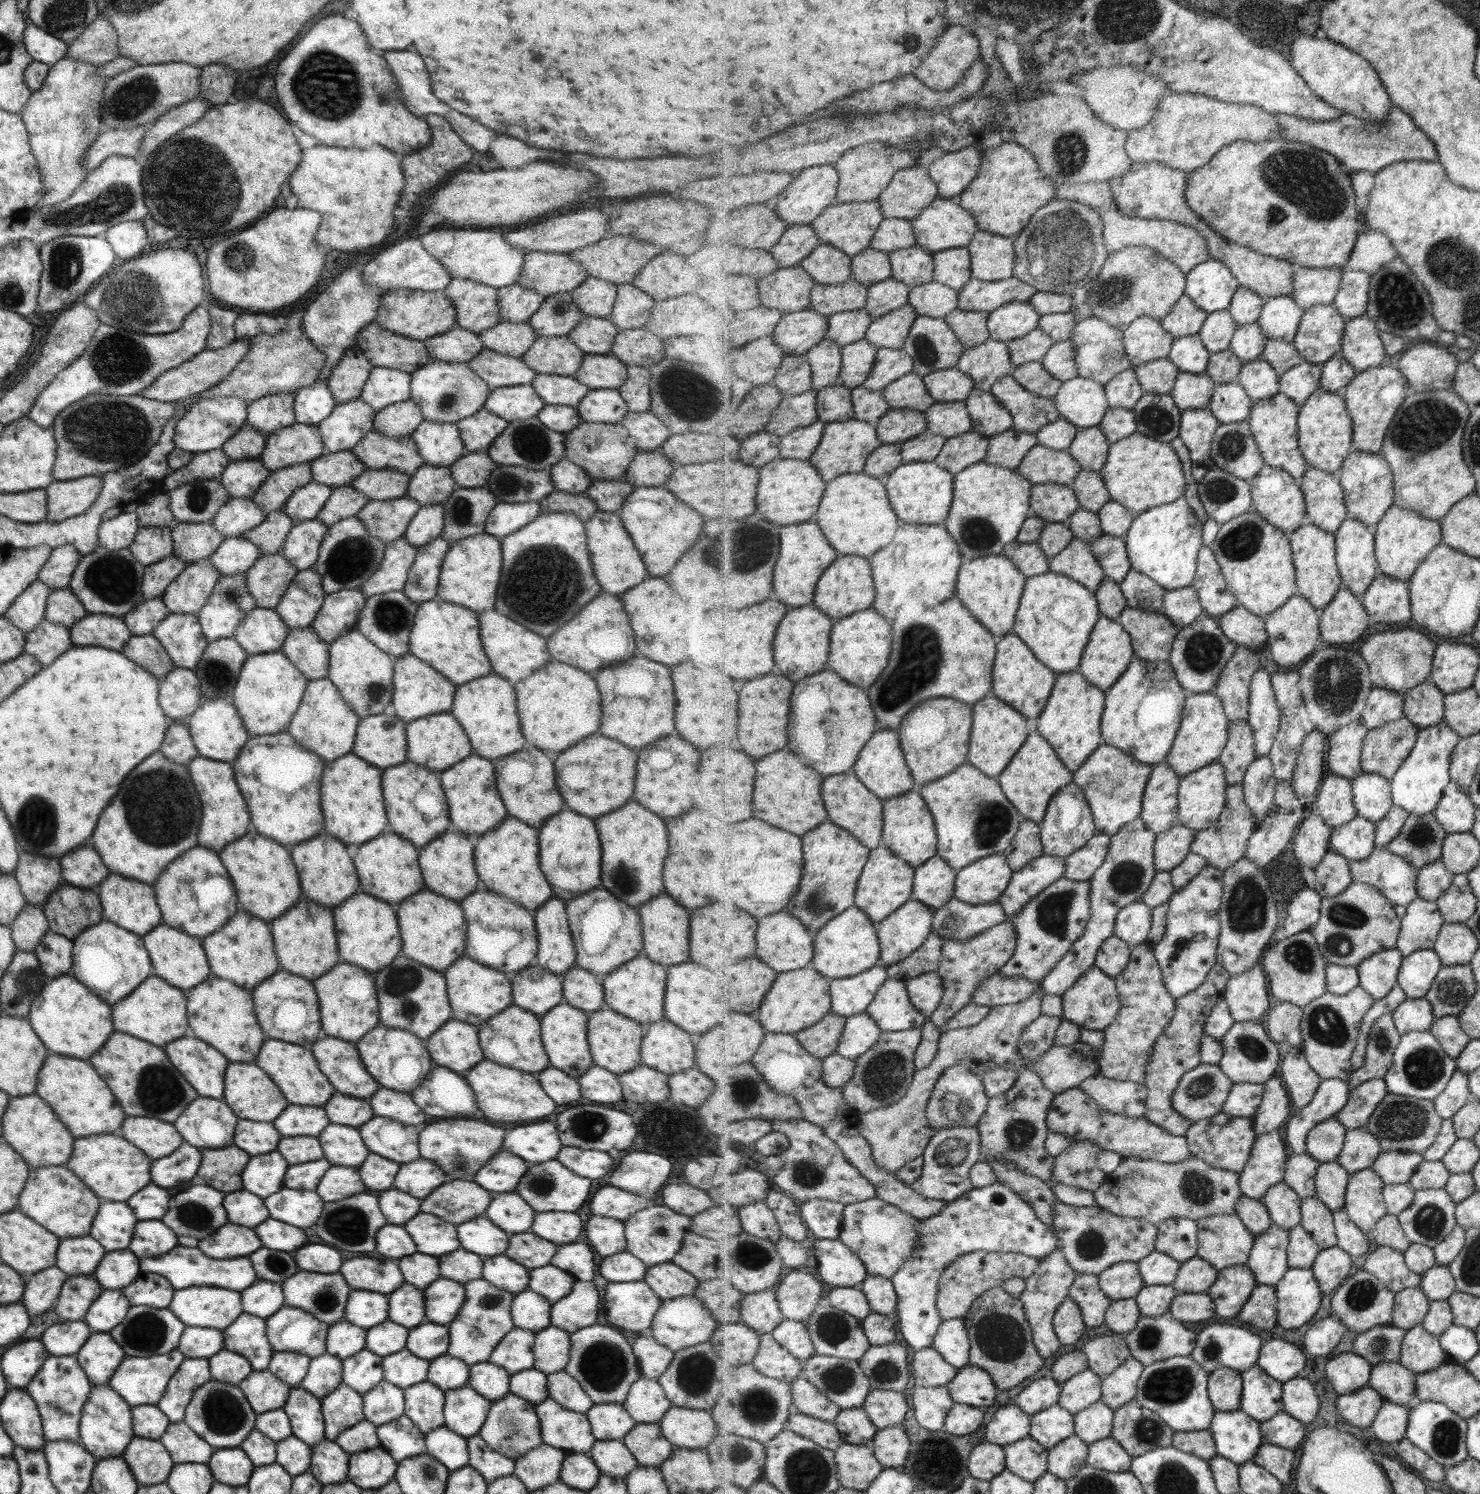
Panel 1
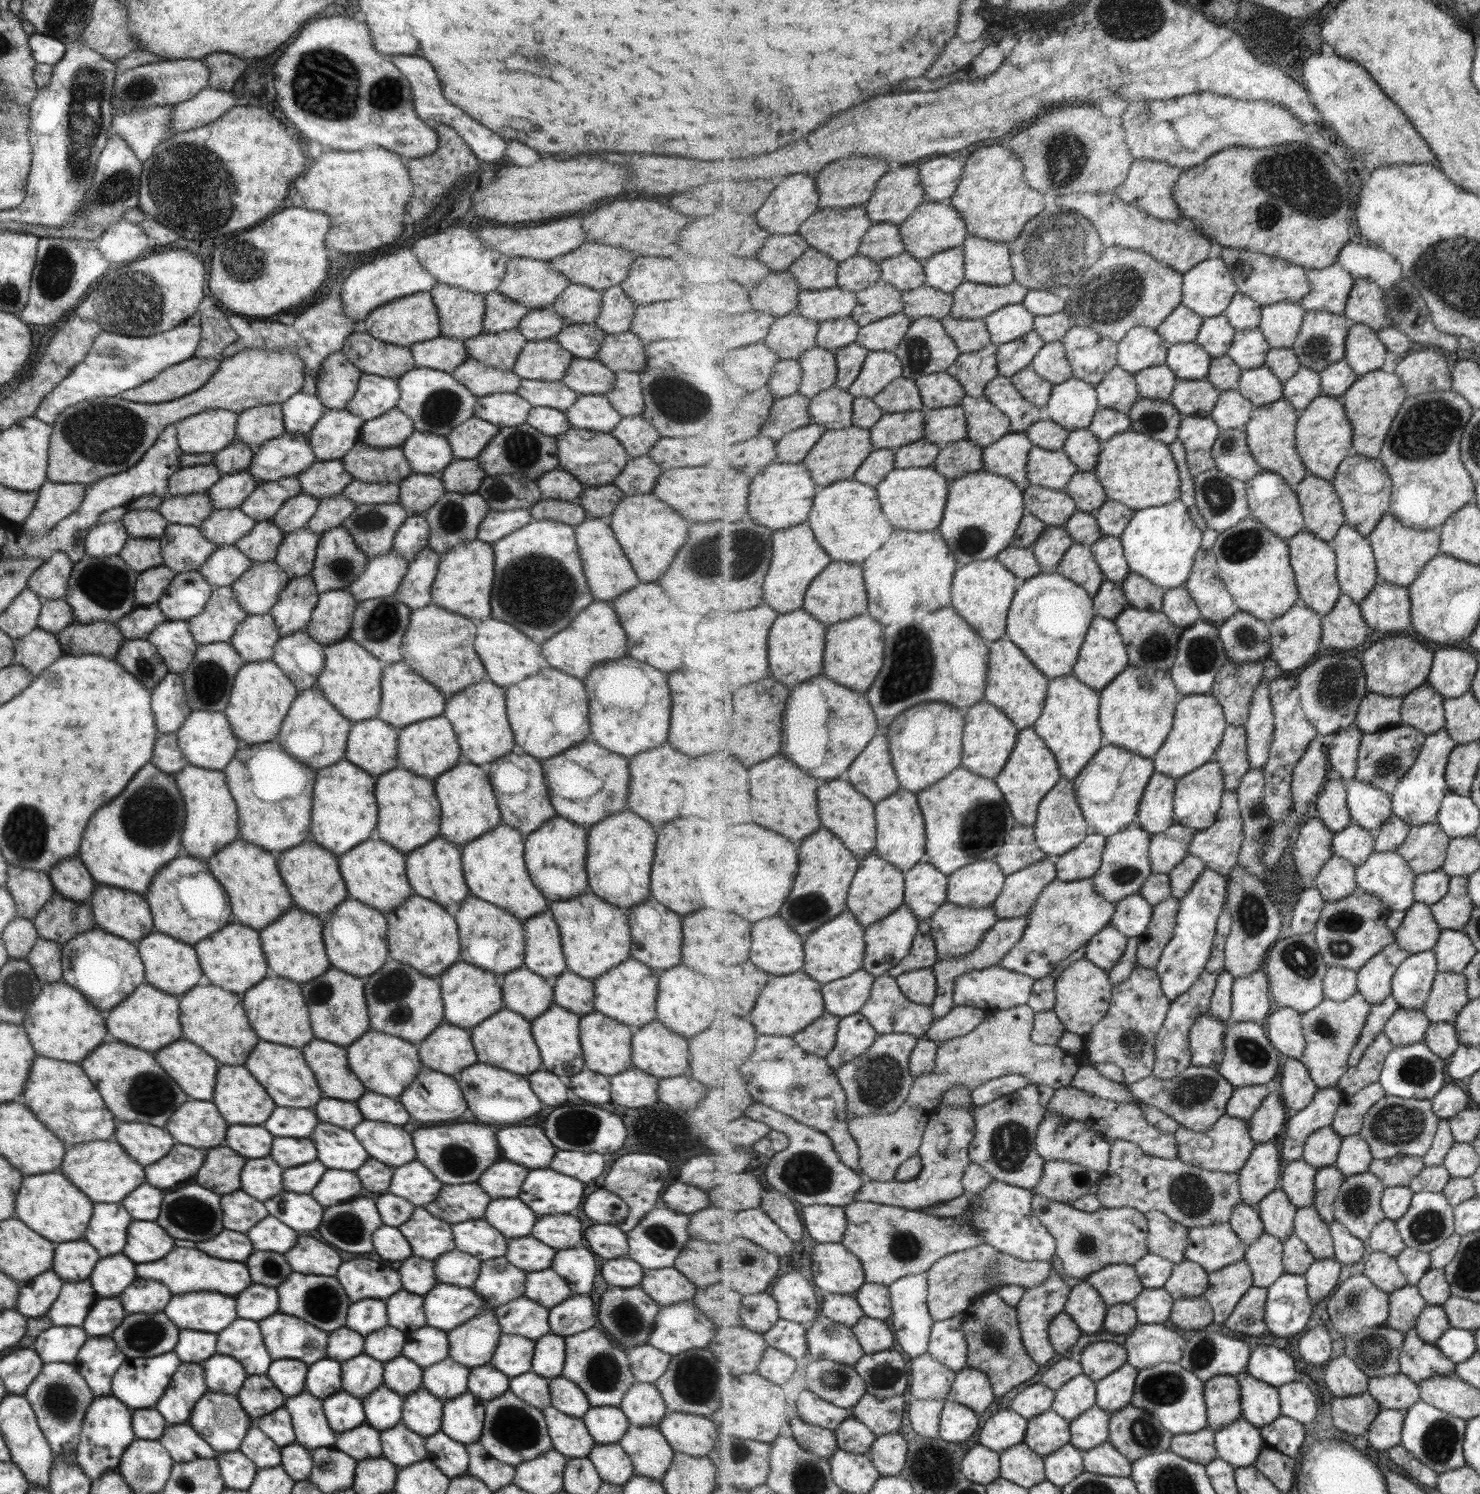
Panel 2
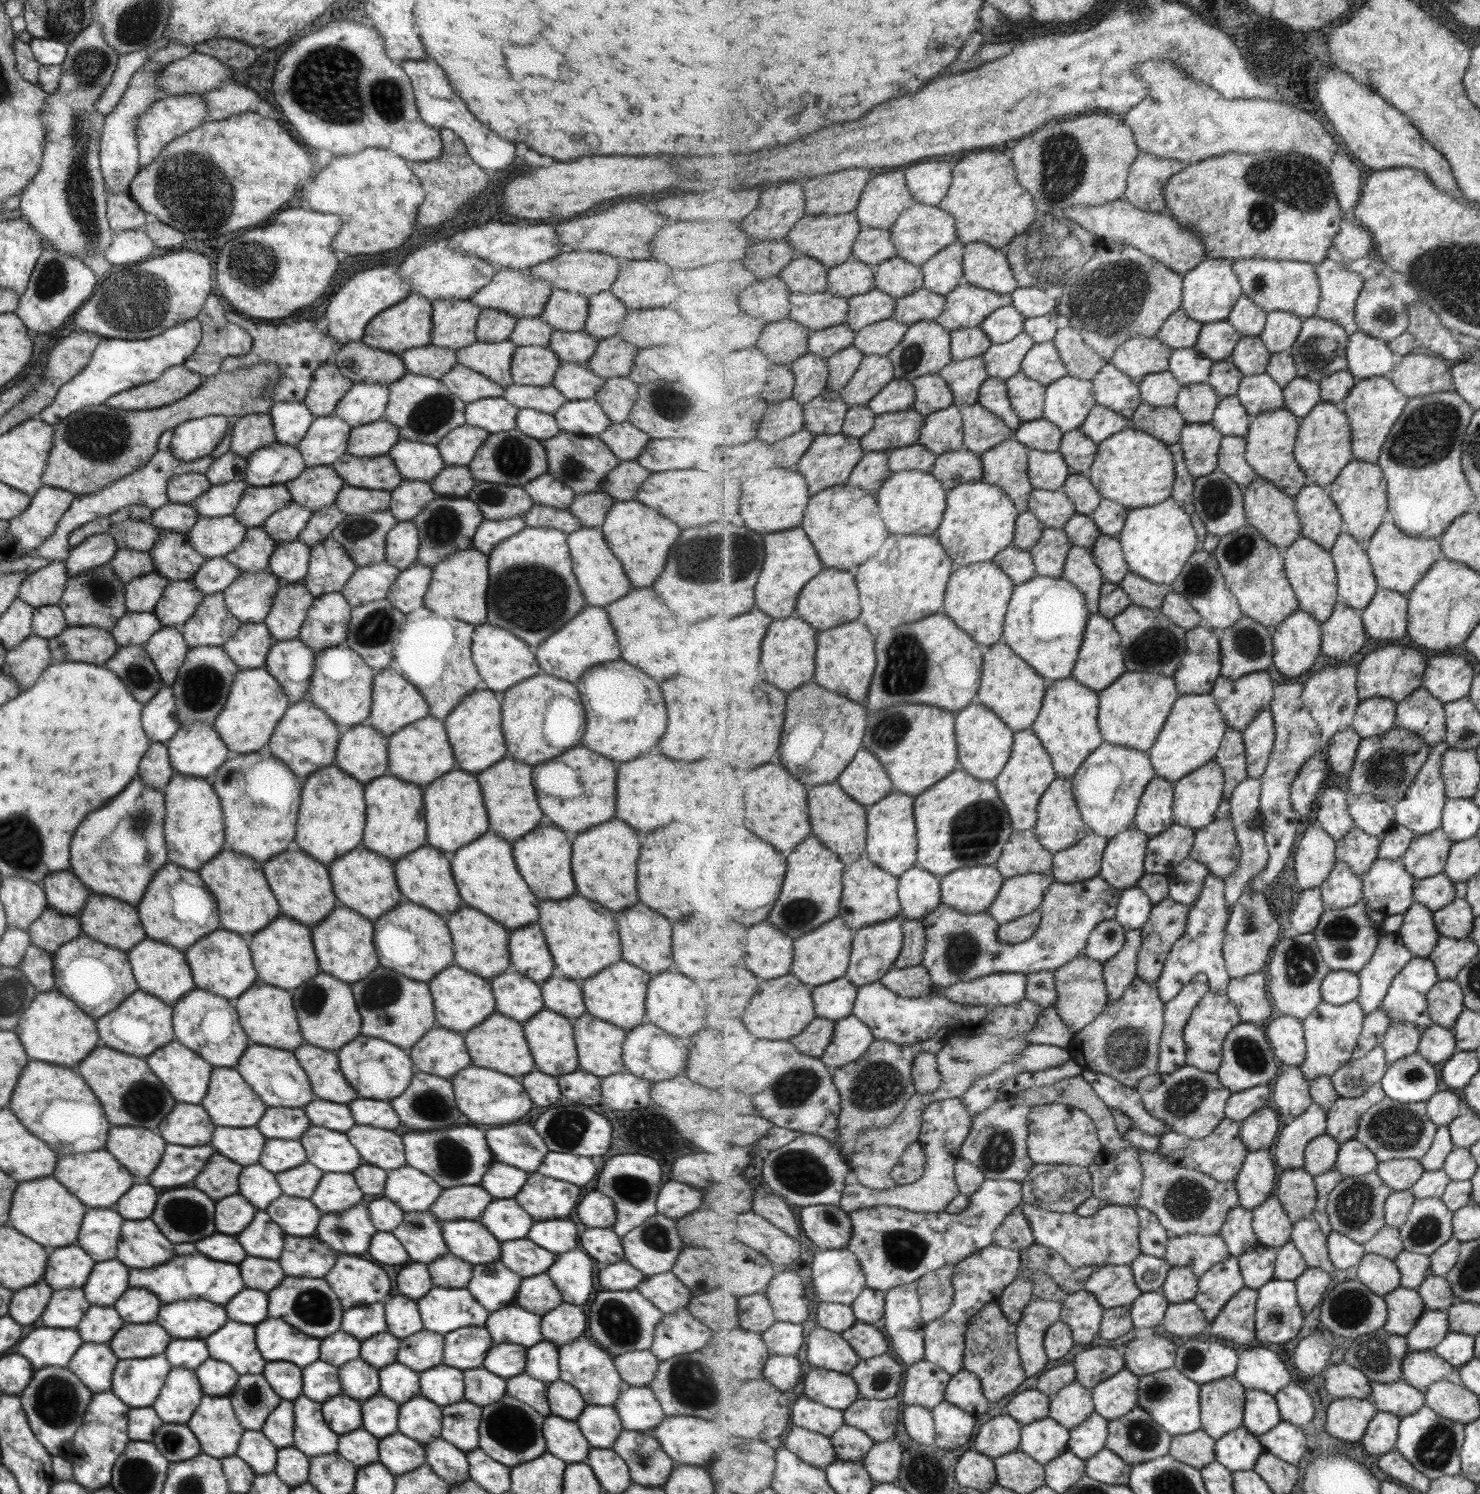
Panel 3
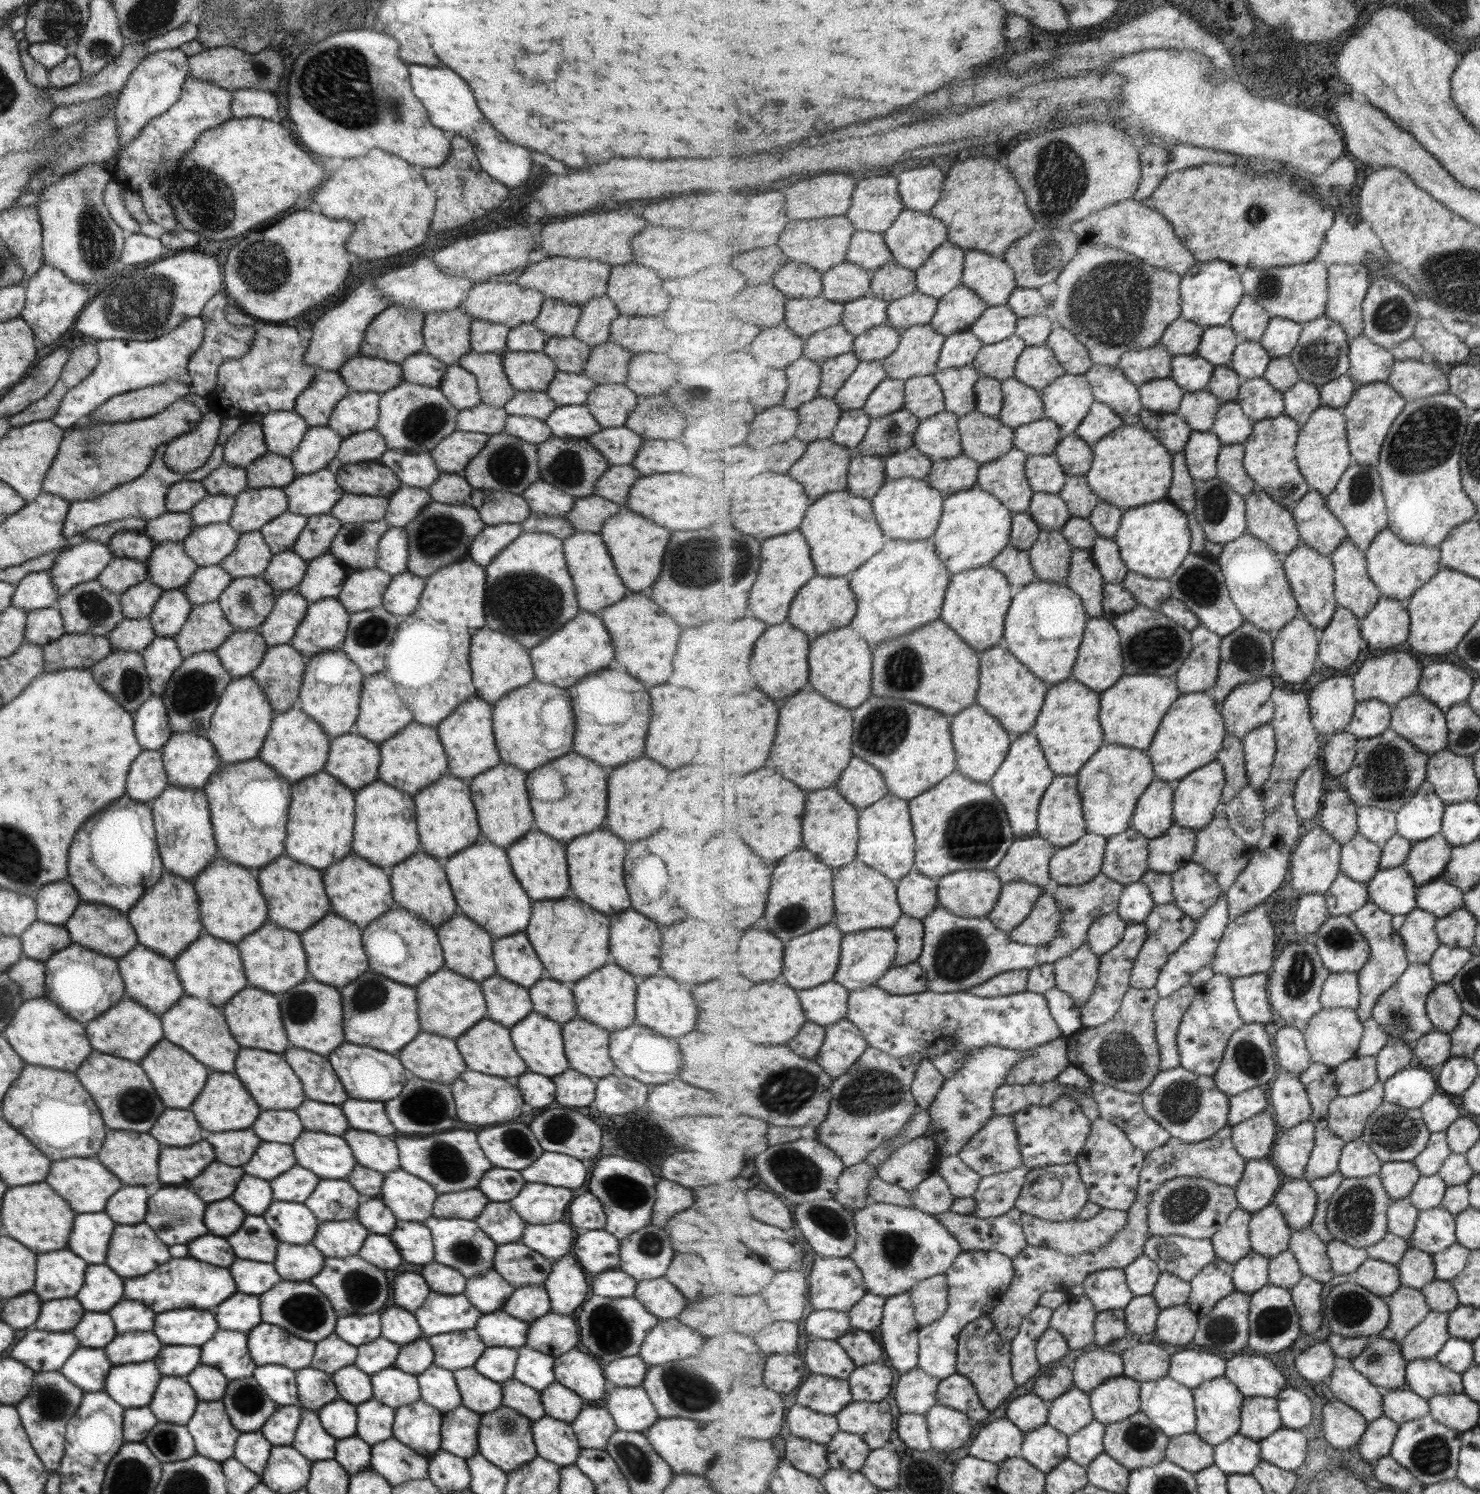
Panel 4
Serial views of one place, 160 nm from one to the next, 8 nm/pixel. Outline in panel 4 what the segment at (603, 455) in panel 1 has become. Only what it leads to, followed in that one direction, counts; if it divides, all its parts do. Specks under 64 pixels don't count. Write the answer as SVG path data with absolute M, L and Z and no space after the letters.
M551 436L536 445L536 455L540 480L574 498L591 495L596 478L599 478L599 475L603 474L610 466L607 460L586 439L573 437L557 438Z

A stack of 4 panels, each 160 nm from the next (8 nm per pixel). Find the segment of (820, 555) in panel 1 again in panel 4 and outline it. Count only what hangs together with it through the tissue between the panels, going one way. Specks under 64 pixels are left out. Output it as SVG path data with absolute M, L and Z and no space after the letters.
M799 529L765 539L762 541L762 565L750 594L749 616L759 618L769 626L787 621L798 592L815 576L818 575L810 543Z

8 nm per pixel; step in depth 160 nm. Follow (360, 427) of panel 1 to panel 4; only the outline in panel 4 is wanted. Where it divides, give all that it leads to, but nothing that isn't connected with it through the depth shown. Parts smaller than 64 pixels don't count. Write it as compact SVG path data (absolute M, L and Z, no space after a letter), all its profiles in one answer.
M327 425L308 427L301 442L288 456L294 473L298 476L325 469L335 456L341 441L342 438Z

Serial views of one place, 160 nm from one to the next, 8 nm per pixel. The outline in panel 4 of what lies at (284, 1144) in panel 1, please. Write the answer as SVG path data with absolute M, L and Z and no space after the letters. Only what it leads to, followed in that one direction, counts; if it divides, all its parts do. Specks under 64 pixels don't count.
M261 1141L242 1169L244 1174L269 1182L293 1165L295 1157L291 1145Z

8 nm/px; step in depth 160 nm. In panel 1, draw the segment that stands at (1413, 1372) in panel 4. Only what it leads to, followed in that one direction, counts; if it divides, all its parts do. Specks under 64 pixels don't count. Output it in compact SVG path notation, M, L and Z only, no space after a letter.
M1419 1324L1407 1331L1399 1361L1409 1370L1419 1373L1437 1370L1450 1359L1448 1352L1443 1350L1440 1338Z

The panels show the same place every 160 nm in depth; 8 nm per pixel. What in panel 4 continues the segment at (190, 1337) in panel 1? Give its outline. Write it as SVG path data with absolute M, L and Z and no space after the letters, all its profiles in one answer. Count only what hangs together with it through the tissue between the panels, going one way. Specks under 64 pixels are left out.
M167 1346L152 1358L153 1364L161 1377L186 1377L195 1366L199 1365L199 1346Z

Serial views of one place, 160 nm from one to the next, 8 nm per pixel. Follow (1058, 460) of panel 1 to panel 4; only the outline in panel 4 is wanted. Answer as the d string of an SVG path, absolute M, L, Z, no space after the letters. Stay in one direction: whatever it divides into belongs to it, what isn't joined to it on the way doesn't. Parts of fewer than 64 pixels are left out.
M1031 454L1026 462L1026 475L1034 492L1059 494L1069 475L1055 454Z

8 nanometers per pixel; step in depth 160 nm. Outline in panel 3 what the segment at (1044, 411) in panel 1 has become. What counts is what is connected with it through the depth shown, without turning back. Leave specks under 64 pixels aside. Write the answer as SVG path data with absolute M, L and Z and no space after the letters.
M990 377L980 388L978 402L987 410L998 414L1015 432L1023 424L1011 404L1008 386L1004 379Z

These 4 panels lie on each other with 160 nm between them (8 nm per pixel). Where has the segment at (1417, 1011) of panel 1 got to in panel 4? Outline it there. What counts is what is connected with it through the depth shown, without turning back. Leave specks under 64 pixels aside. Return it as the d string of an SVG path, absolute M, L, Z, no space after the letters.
M1395 1035L1385 1048L1381 1049L1378 1059L1379 1081L1385 1083L1403 1069L1407 1069L1413 1060L1414 1044Z

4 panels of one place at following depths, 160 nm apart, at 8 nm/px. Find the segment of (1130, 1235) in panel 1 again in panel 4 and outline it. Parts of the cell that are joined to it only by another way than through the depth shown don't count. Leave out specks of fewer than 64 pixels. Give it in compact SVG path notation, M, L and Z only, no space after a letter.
M1103 1209L1101 1213L1090 1219L1075 1218L1063 1222L1051 1222L1045 1218L1023 1213L1022 1225L1028 1244L1051 1247L1068 1255L1080 1255L1098 1252L1105 1247L1115 1235L1118 1236L1120 1230L1127 1226L1129 1217L1127 1210Z

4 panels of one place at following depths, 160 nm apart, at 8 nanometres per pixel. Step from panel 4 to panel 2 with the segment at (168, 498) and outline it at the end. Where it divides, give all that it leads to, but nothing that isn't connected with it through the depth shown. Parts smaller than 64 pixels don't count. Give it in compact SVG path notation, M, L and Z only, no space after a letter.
M212 463L180 467L168 478L167 490L170 497L185 496L193 492L206 491L220 477Z

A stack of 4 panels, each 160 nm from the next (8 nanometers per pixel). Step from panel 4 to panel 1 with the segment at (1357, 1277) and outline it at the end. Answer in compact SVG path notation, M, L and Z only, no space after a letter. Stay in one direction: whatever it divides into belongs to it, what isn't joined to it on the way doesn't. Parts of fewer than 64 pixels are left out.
M1377 1246L1368 1253L1363 1269L1374 1274L1389 1290L1396 1293L1422 1284L1422 1274L1413 1272L1406 1263L1406 1255L1390 1246Z

